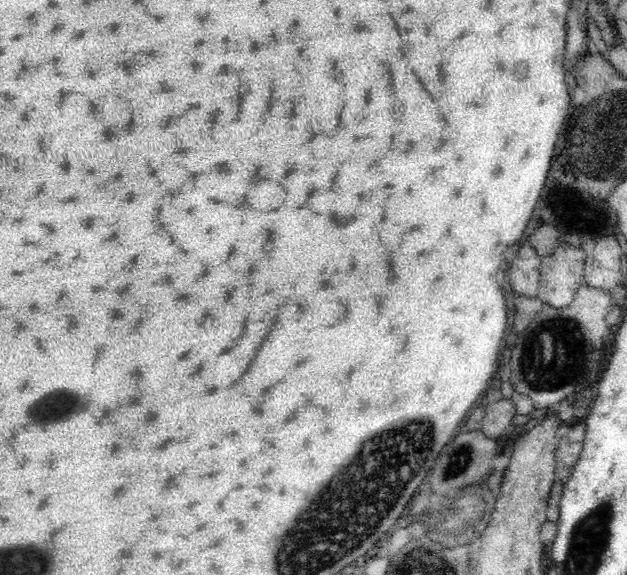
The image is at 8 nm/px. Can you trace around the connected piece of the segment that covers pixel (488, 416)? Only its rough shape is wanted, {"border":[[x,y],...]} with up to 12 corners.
{"border":[[491,402],[481,432],[499,438],[511,430],[515,404]]}

